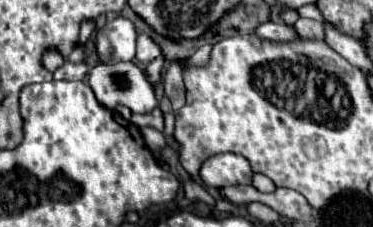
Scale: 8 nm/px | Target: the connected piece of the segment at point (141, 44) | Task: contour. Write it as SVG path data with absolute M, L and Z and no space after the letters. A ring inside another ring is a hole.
M138 34L138 50L136 50L136 60L142 64L152 62L154 58L158 58L162 54L160 46L146 34Z

